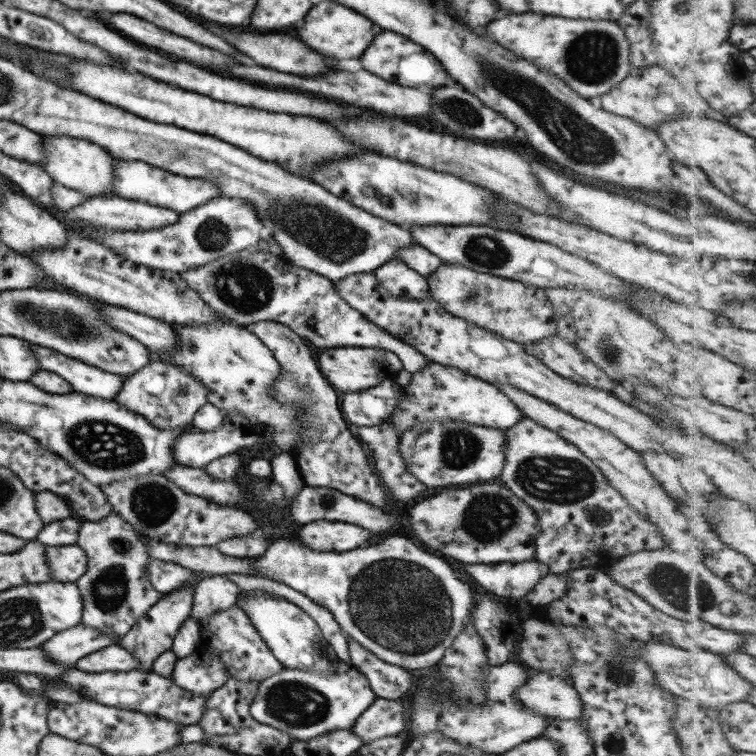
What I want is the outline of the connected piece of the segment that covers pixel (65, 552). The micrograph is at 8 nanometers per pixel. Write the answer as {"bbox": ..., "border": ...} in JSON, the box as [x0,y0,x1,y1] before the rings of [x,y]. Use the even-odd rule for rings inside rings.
{"bbox":[47,545,87,583],"border":[[[77,545],[47,548],[47,568],[51,570],[51,581],[74,583],[85,573],[87,557]]]}

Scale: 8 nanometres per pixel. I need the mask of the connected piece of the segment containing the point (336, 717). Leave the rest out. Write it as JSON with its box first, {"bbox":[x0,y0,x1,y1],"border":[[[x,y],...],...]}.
{"bbox":[249,661,376,742],"border":[[[345,661],[334,662],[334,672],[327,674],[282,667],[277,674],[271,675],[258,684],[256,696],[249,708],[249,715],[261,724],[272,726],[288,734],[291,739],[306,742],[310,738],[332,732],[332,730],[349,729],[375,699],[376,696],[370,689],[365,675]]]}

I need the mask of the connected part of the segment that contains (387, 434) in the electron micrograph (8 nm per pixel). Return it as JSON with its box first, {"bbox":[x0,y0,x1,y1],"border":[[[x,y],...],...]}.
{"bbox":[353,421,428,502],"border":[[[383,421],[381,424],[375,426],[359,426],[353,428],[353,430],[356,438],[363,444],[365,452],[367,452],[369,458],[374,462],[375,475],[380,478],[380,481],[389,491],[390,498],[393,498],[395,502],[397,500],[407,502],[407,500],[411,500],[411,496],[419,496],[425,488],[428,488],[406,472],[403,459],[400,457],[398,451],[401,432],[400,430],[395,430],[390,422]]]}

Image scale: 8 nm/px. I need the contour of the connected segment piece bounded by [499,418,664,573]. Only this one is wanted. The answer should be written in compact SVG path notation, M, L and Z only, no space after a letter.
M523 418L504 430L505 446L504 446L504 463L499 475L499 480L505 488L508 488L519 500L522 500L532 510L537 517L537 526L539 527L537 536L534 538L535 554L534 559L546 564L550 573L565 573L570 568L576 567L578 562L591 561L598 558L609 558L615 560L619 557L631 554L638 550L655 550L664 546L662 536L658 532L658 528L651 524L644 516L637 514L628 502L614 488L611 488L601 471L587 458L573 443L561 438L556 432L539 426L529 418Z

